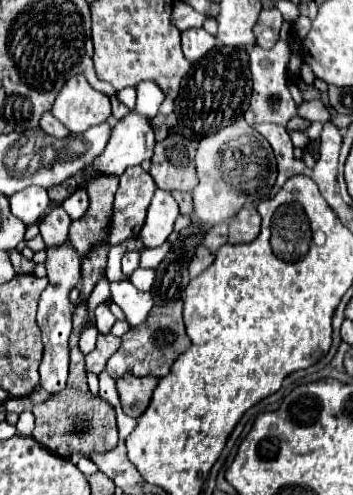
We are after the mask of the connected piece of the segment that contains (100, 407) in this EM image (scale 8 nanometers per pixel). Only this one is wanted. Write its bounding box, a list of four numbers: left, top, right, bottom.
[33,303,117,459]

